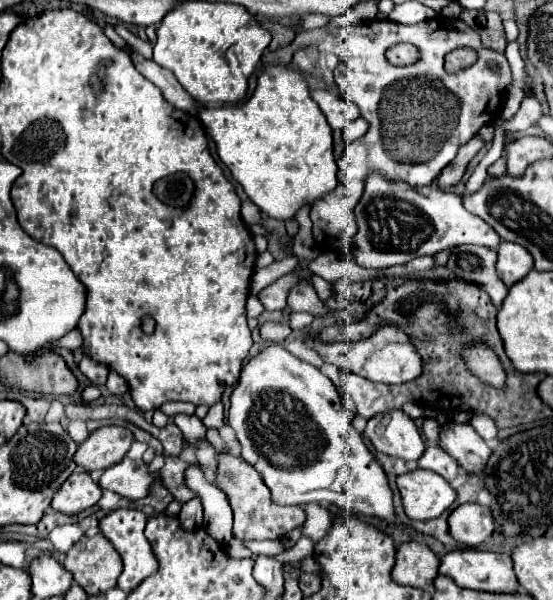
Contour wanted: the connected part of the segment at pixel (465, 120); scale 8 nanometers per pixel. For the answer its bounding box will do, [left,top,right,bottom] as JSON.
[310,17,512,251]

